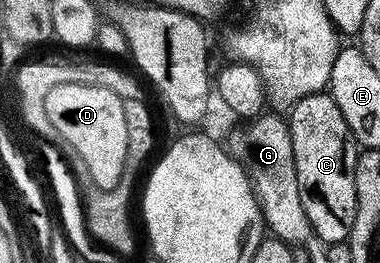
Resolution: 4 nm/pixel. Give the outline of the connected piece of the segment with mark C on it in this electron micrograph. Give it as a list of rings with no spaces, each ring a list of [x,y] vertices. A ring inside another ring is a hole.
[[[327,91],[312,93],[295,102],[288,110],[287,122],[303,211],[317,237],[327,246],[344,242],[355,223],[357,210],[357,140],[347,127],[347,119],[343,119],[343,111],[339,111],[339,103]]]

